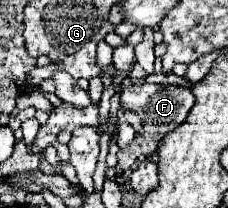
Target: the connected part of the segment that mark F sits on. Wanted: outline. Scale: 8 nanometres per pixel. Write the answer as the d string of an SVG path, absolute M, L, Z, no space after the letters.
M142 83L142 85L132 85L128 89L122 91L120 103L124 105L124 109L134 109L142 121L144 121L144 133L140 135L140 143L130 143L126 149L118 151L118 167L122 171L130 169L132 163L140 157L140 155L152 155L156 153L156 147L160 143L160 139L174 131L180 123L184 123L186 115L190 113L192 105L194 105L194 95L188 87L166 87L166 85L150 85L150 83Z

